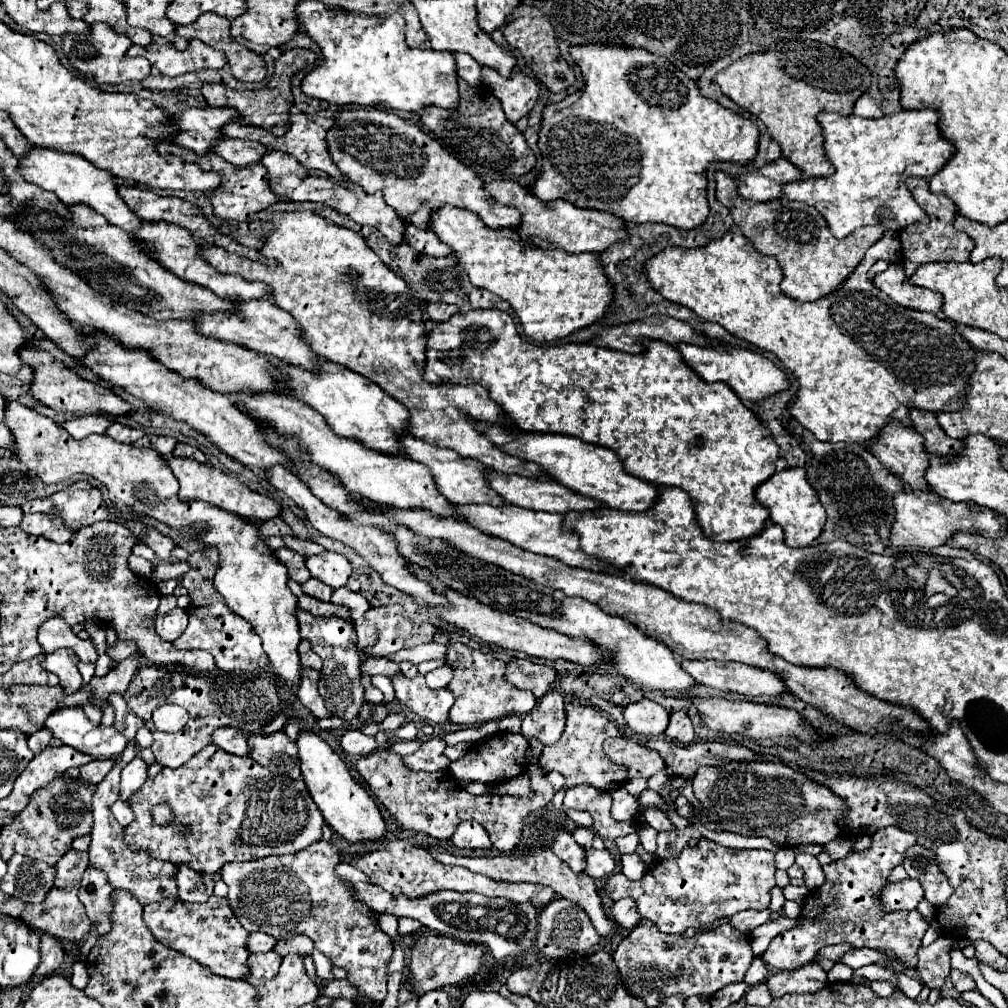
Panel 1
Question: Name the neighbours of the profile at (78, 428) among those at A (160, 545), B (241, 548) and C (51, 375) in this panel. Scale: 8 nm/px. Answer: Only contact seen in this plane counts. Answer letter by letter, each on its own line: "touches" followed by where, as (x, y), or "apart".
A: apart
B: touches (81, 438)
C: touches (98, 413)

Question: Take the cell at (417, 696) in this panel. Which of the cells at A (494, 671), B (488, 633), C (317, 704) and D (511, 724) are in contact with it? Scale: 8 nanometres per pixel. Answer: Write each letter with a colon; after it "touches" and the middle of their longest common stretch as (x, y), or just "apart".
A: touches (452, 705)
B: apart
C: apart
D: apart

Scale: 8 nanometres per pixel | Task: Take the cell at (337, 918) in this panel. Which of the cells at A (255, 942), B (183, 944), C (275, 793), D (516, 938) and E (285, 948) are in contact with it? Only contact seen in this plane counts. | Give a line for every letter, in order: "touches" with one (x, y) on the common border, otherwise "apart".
A: touches (265, 933)
B: touches (237, 917)
C: touches (267, 856)
D: touches (350, 888)
E: touches (300, 934)

